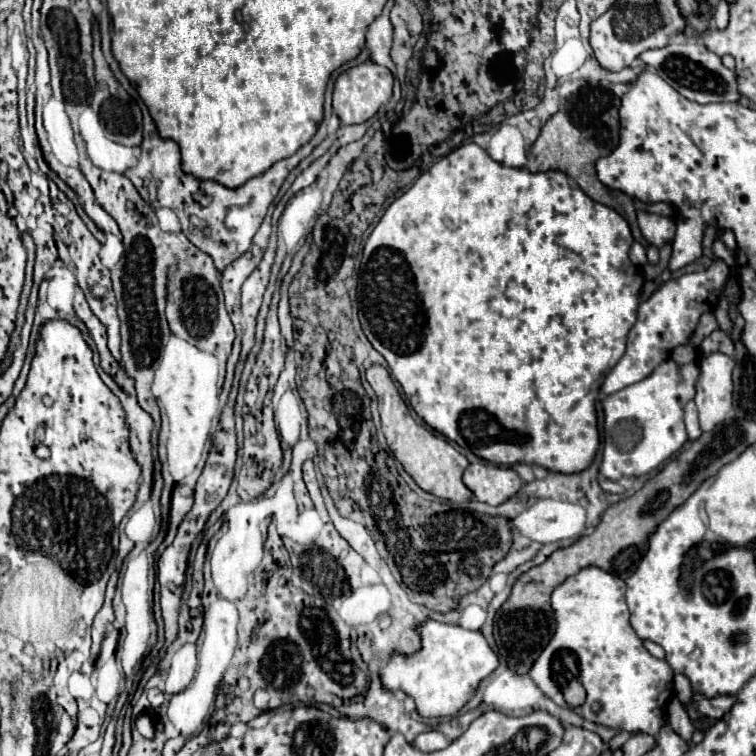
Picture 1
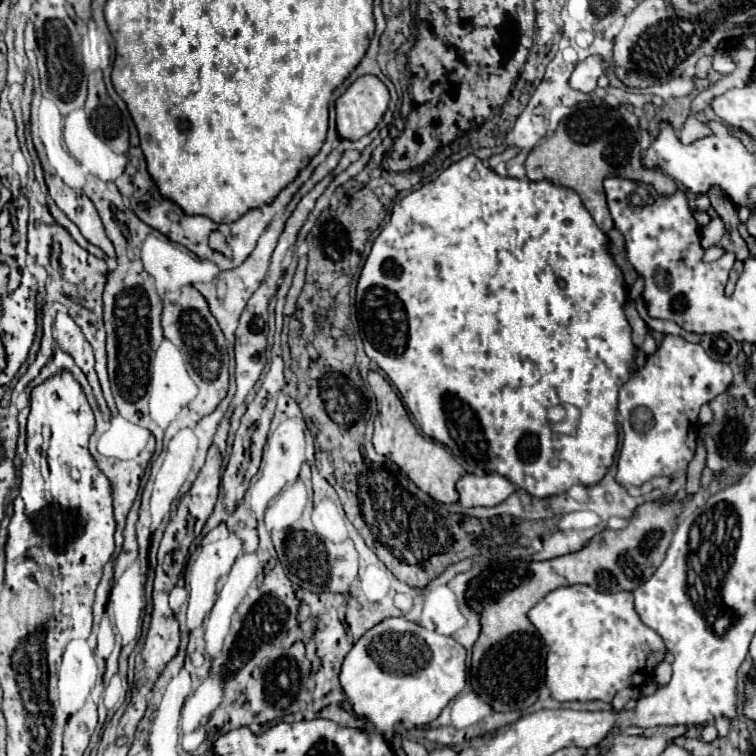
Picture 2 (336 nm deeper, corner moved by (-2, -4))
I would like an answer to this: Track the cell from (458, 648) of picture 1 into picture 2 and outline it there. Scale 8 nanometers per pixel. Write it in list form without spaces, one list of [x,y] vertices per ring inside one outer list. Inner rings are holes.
[[[393,617],[377,623],[353,645],[343,661],[339,681],[353,703],[355,713],[365,717],[375,731],[385,735],[385,739],[391,739],[397,723],[415,717],[415,725],[427,725],[439,717],[443,707],[457,693],[463,691],[467,685],[467,651],[453,637]],[[377,659],[387,663],[387,671]]]

